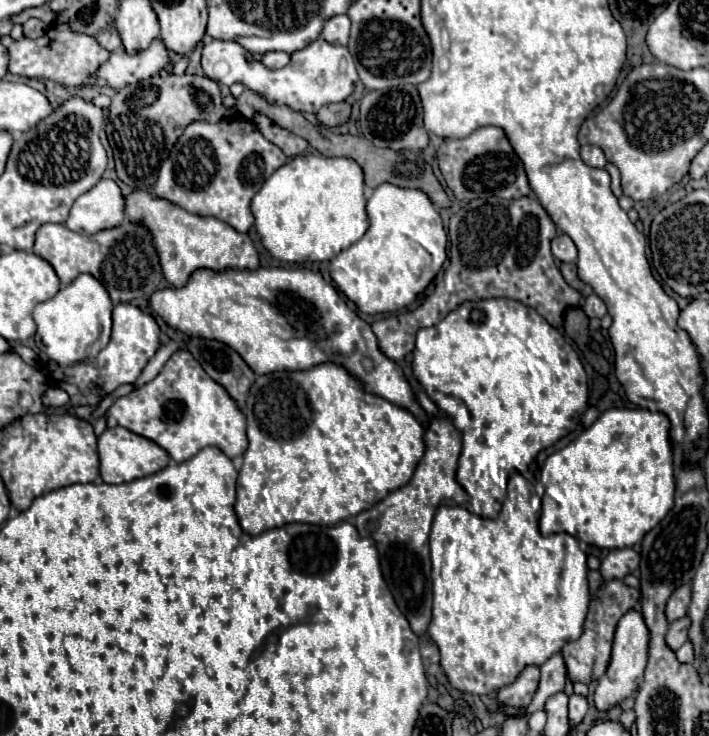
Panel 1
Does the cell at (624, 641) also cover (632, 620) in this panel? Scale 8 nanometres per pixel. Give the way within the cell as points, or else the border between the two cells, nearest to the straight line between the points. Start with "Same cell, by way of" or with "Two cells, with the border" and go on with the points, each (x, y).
Same cell, by way of (626, 631)

